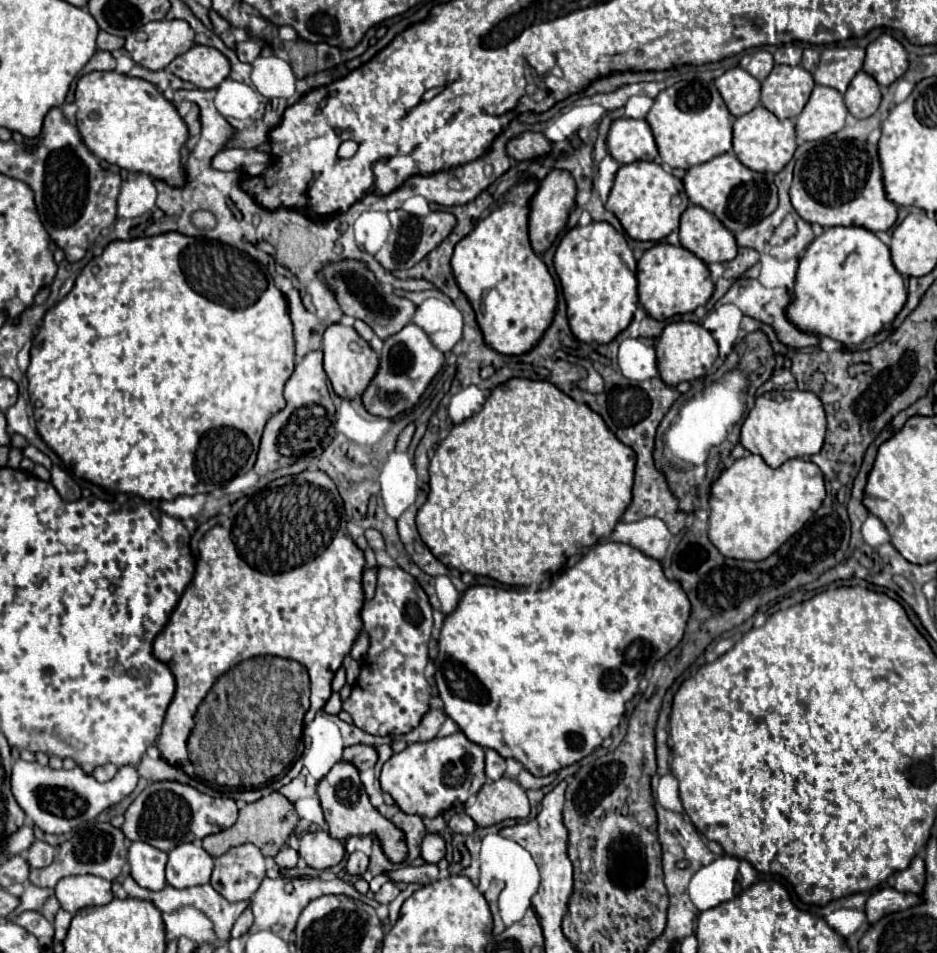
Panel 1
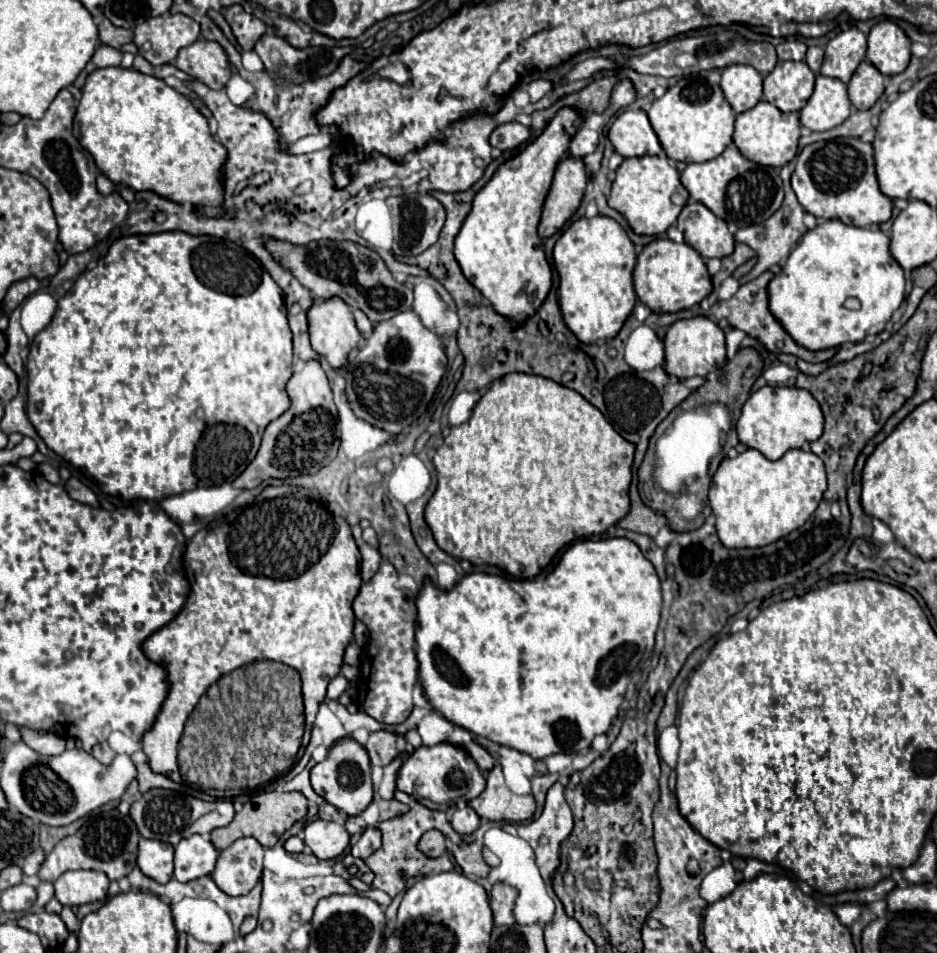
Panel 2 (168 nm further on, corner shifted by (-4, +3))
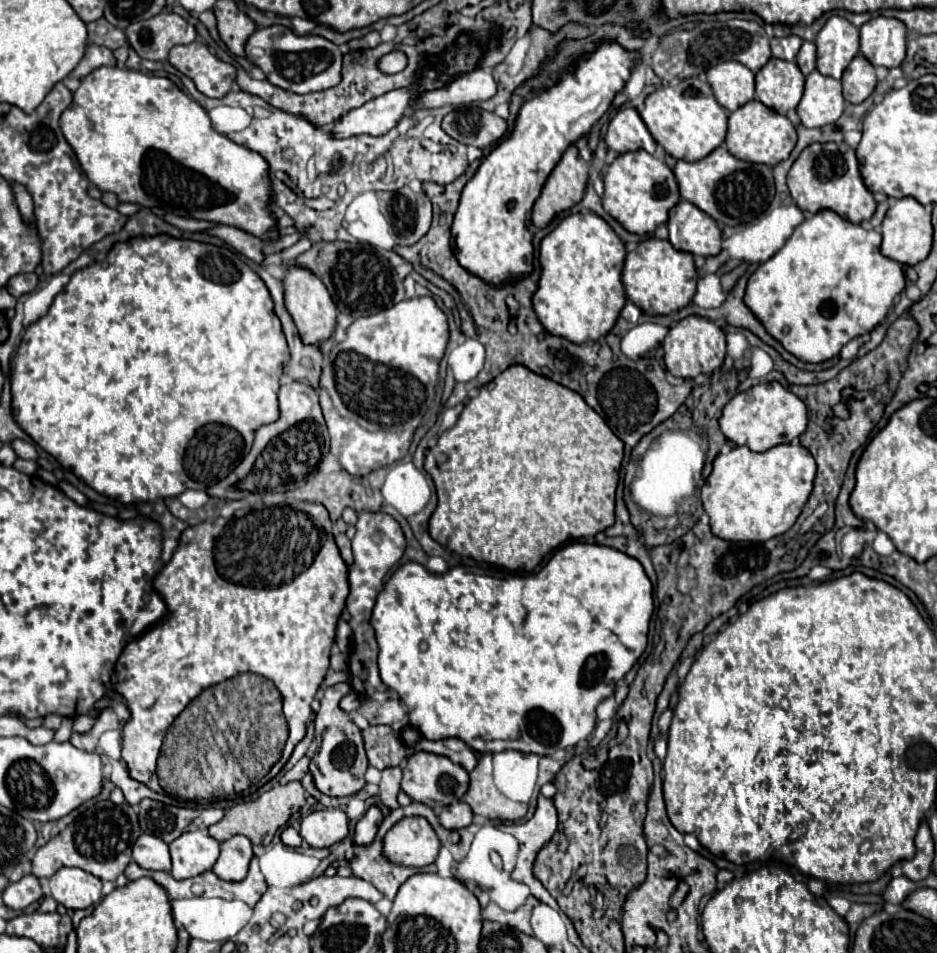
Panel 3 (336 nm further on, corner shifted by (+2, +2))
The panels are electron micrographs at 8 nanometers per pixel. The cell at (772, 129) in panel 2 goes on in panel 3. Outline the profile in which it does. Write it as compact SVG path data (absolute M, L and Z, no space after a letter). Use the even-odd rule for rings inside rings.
M758 99L748 101L746 105L738 107L728 117L728 135L726 135L726 147L728 151L750 163L764 163L764 165L776 165L784 159L788 159L790 151L796 145L796 129L790 123L786 115L780 115L776 111L770 111L766 105L762 105Z

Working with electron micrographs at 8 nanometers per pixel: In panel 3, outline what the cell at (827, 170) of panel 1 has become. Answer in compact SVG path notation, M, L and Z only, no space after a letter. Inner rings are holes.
M814 143L806 147L788 173L788 189L794 203L806 213L832 209L852 223L862 223L876 211L876 201L862 183L856 153L846 143Z

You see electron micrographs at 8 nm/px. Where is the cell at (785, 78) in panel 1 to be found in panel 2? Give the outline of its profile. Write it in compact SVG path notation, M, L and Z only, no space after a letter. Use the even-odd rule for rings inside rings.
M778 62L764 78L764 96L782 112L798 112L812 96L814 80L806 62Z

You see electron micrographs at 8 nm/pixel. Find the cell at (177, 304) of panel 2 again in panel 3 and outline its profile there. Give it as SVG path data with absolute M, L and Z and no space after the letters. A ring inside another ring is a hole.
M156 235L156 237L138 237L138 239L130 239L124 243L116 243L112 247L112 251L106 255L106 259L102 263L92 263L80 271L76 271L70 277L70 283L56 295L56 299L52 301L52 307L48 309L48 313L44 317L40 317L38 321L30 323L22 335L22 341L18 345L18 353L14 353L12 363L10 363L10 385L12 385L12 415L14 421L20 425L20 429L24 433L28 433L32 437L34 443L38 443L46 453L50 453L62 467L70 469L78 479L82 479L86 485L90 485L94 491L110 497L110 499L118 499L122 503L134 503L134 501L158 501L158 499L172 499L178 497L180 493L184 493L186 489L208 489L214 483L220 481L220 477L224 479L242 459L244 455L250 451L252 447L252 439L258 427L274 423L278 419L278 387L280 387L280 375L284 369L284 361L290 359L290 351L282 333L282 325L280 319L274 315L274 303L270 299L270 293L266 291L266 285L262 283L262 279L240 259L240 255L228 247L216 247L216 245L208 245L208 243L200 243L200 241L192 241L192 239L174 239L170 235ZM102 475L108 475L108 483L102 483Z

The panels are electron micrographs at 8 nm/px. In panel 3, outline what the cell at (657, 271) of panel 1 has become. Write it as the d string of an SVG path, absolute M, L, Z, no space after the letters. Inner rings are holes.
M650 237L638 243L638 247L626 255L622 271L626 295L638 309L648 315L668 315L686 307L696 293L696 281L698 271L694 267L692 255L674 249L670 241Z

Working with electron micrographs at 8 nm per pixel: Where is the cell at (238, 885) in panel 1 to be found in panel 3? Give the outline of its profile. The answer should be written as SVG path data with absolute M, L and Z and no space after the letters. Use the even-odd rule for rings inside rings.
M236 835L224 843L220 843L220 857L214 863L212 871L226 881L238 881L246 877L250 859L252 859L252 843L244 835Z

